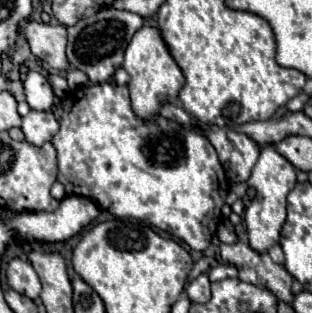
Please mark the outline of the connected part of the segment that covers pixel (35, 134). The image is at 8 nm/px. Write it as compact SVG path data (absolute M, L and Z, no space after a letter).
M30 110L22 118L22 132L30 144L40 146L44 142L50 142L52 136L58 132L58 120L52 112Z

